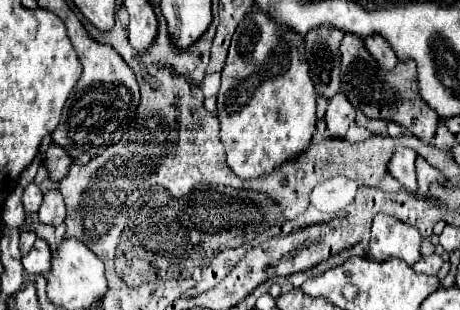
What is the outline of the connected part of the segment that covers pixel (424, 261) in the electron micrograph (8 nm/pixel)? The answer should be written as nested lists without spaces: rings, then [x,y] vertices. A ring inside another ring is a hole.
[[[433,254],[433,256],[421,256],[415,264],[413,264],[413,270],[415,272],[421,272],[421,274],[437,274],[439,268],[441,268],[443,260],[439,254]]]

